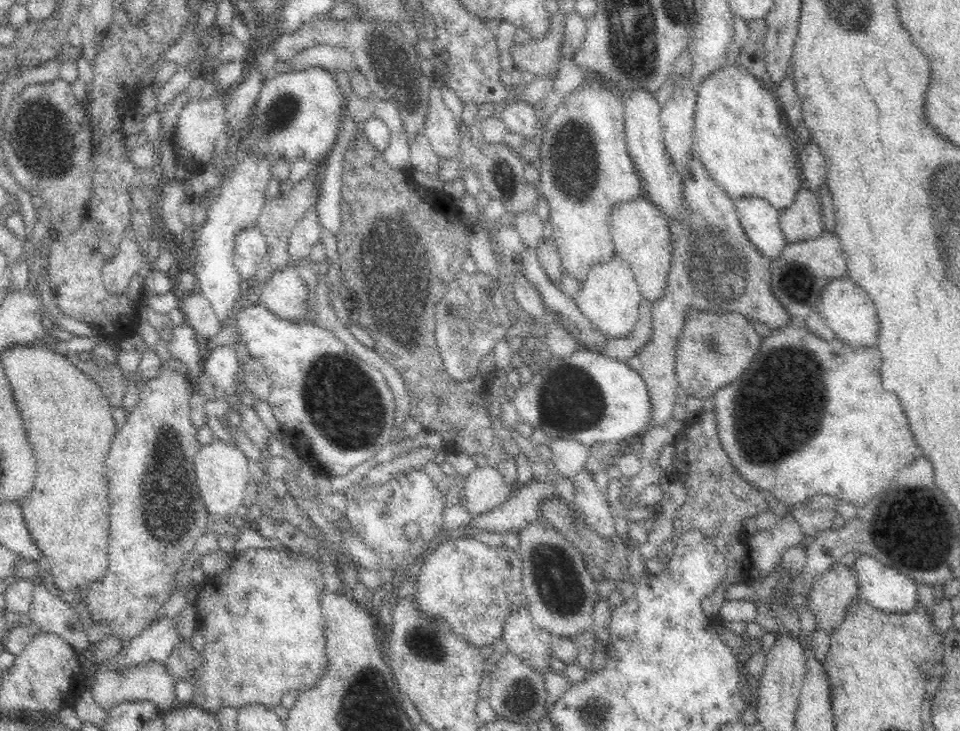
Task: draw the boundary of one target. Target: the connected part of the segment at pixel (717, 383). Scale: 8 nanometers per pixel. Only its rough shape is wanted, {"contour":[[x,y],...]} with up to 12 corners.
{"contour":[[738,313],[688,314],[680,387],[705,405],[764,339]]}

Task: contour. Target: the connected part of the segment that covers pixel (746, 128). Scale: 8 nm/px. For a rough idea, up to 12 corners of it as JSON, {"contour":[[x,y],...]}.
{"contour":[[738,64],[702,82],[693,145],[733,202],[804,188],[774,92]]}

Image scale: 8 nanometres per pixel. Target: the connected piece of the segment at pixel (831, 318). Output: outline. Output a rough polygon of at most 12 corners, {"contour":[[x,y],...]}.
{"contour":[[850,278],[828,282],[817,314],[854,351],[878,347],[872,299]]}

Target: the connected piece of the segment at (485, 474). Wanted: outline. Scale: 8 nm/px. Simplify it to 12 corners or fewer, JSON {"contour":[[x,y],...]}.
{"contour":[[478,466],[463,503],[475,517],[504,506],[517,490],[494,467]]}

